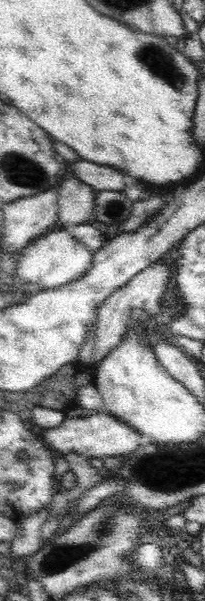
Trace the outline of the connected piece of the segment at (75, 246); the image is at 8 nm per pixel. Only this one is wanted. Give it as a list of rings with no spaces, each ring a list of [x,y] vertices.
[[[51,229],[30,241],[21,251],[22,256],[16,265],[20,277],[27,283],[36,283],[41,289],[49,290],[60,287],[82,277],[93,263],[93,251],[90,251],[86,244],[74,238],[65,229]]]

